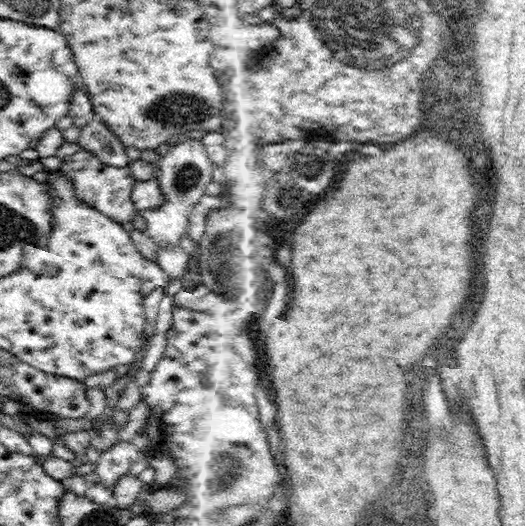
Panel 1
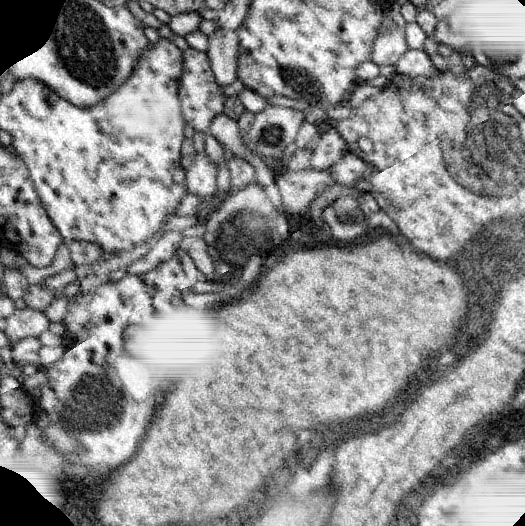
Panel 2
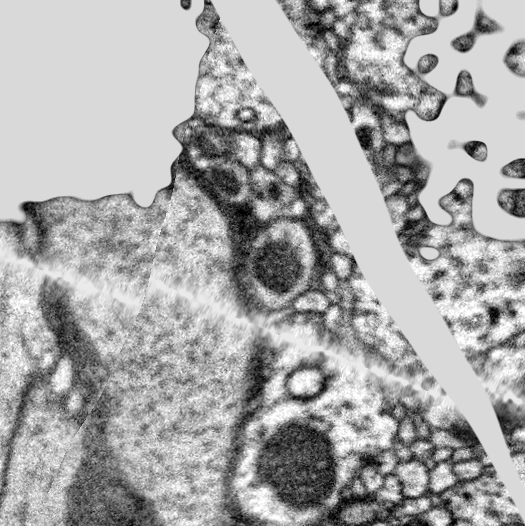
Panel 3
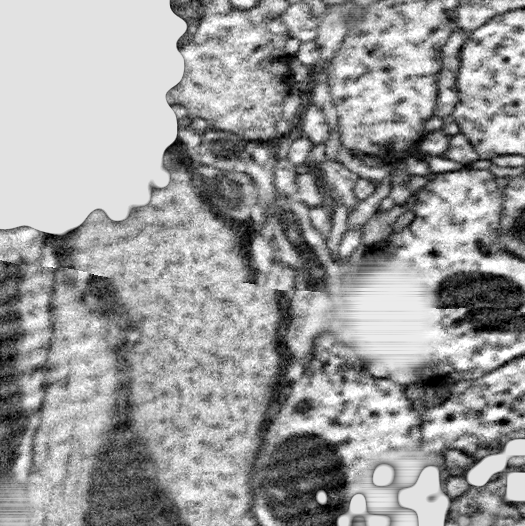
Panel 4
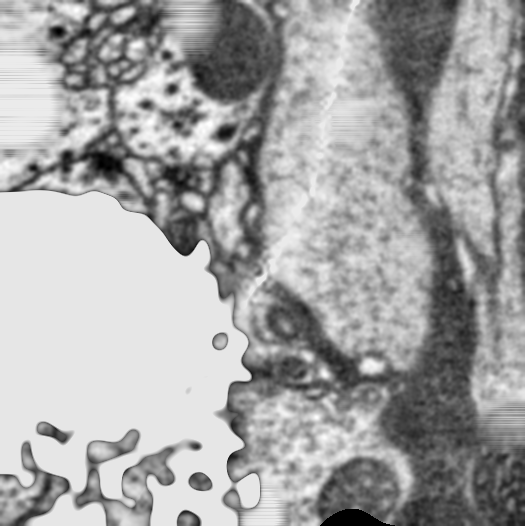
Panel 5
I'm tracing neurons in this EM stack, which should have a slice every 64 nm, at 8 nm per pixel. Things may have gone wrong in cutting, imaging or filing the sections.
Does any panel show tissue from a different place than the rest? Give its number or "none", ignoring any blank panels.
none

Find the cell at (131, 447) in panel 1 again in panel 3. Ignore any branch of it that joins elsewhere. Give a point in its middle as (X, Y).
(414, 477)

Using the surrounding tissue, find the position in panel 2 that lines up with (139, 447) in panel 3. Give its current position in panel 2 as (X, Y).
(215, 485)

